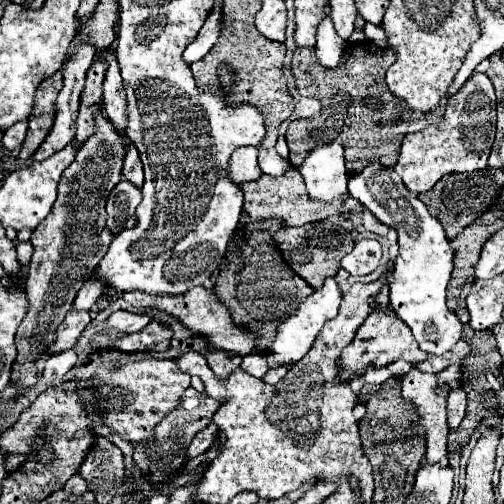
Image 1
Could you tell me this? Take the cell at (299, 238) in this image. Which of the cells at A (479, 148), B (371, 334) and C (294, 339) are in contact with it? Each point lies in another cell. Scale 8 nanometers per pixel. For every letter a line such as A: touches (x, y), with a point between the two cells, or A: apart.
A: apart
B: apart
C: touches (324, 282)

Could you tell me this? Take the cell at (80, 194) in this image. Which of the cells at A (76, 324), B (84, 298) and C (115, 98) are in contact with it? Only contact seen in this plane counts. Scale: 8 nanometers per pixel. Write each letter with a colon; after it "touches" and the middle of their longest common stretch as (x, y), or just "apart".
A: touches (56, 330)
B: touches (80, 288)
C: touches (112, 124)

